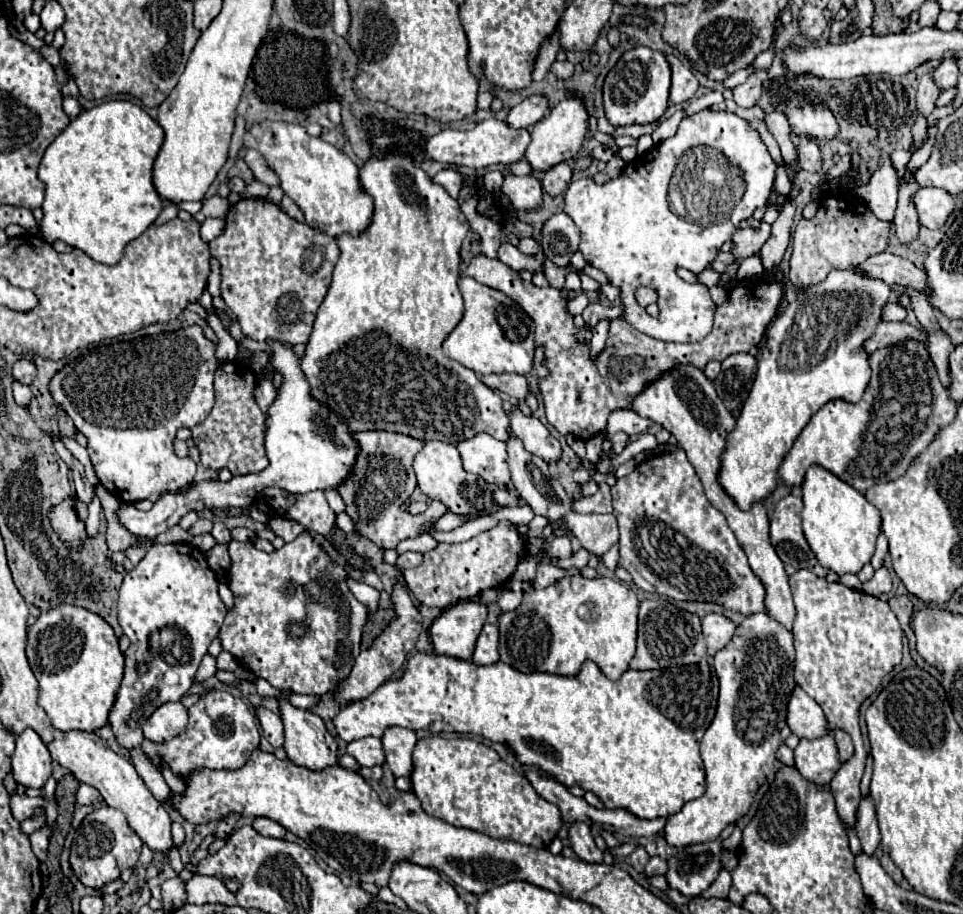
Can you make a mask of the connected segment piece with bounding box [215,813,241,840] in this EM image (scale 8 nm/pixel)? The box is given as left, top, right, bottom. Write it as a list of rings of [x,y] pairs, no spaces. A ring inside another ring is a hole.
[[[237,813],[237,814],[234,814],[233,817],[230,816],[230,817],[221,819],[218,822],[215,836],[217,838],[227,840],[230,837],[230,835],[233,833],[236,822],[240,817],[241,815]]]

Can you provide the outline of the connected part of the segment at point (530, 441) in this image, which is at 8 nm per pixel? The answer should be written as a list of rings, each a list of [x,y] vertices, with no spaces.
[[[519,407],[511,411],[511,431],[515,433],[517,439],[523,441],[529,453],[545,459],[547,463],[557,461],[561,457],[559,441],[549,435],[547,427],[539,419],[523,415]]]

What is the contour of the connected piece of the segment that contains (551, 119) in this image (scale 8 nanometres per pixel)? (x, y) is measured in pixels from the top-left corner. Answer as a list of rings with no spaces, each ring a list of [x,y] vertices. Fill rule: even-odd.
[[[569,95],[559,105],[555,105],[547,117],[543,117],[539,123],[533,125],[533,131],[531,131],[531,143],[525,151],[525,157],[531,163],[533,171],[535,173],[547,171],[549,167],[553,167],[561,161],[573,159],[585,141],[587,129],[589,129],[589,113],[587,113],[581,97]]]

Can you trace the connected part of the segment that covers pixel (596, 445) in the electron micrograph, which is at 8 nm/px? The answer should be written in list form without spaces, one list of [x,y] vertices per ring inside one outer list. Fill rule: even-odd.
[[[593,437],[593,439],[589,439],[585,445],[587,445],[587,459],[589,461],[593,461],[593,463],[597,463],[599,461],[599,453],[601,453],[601,437]]]

